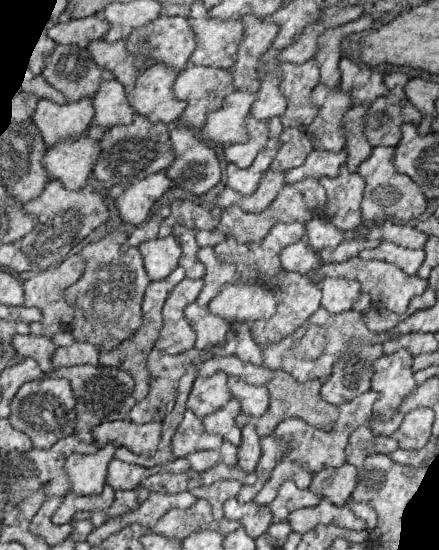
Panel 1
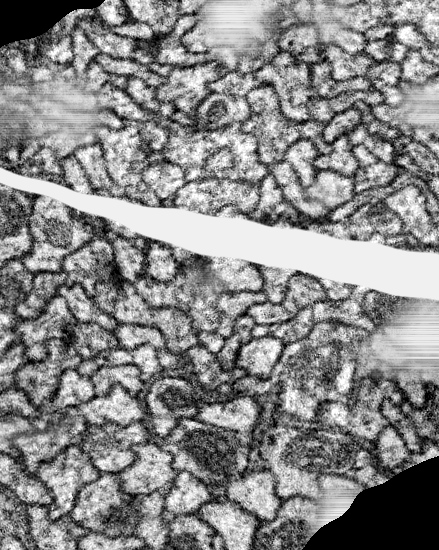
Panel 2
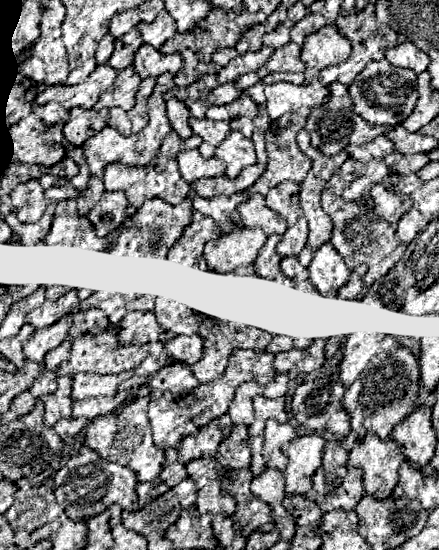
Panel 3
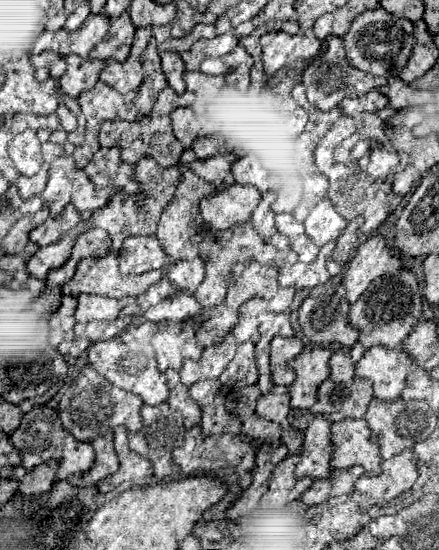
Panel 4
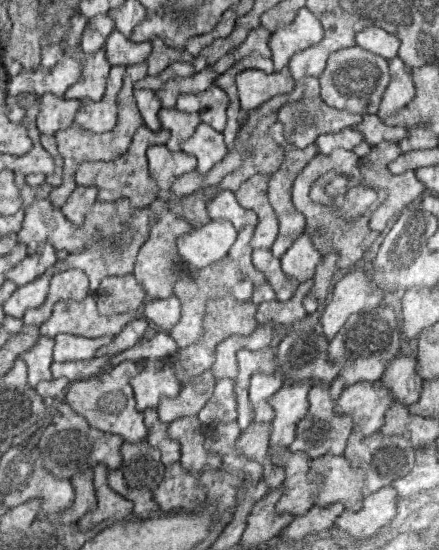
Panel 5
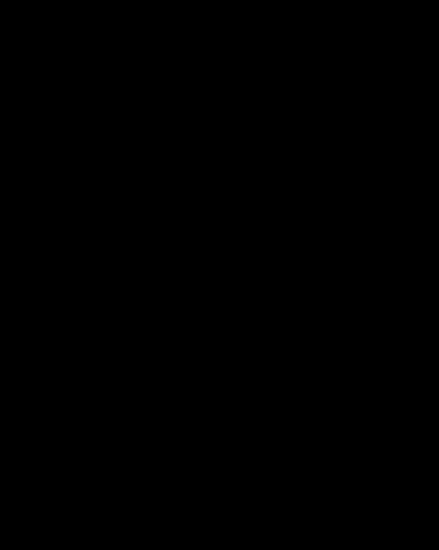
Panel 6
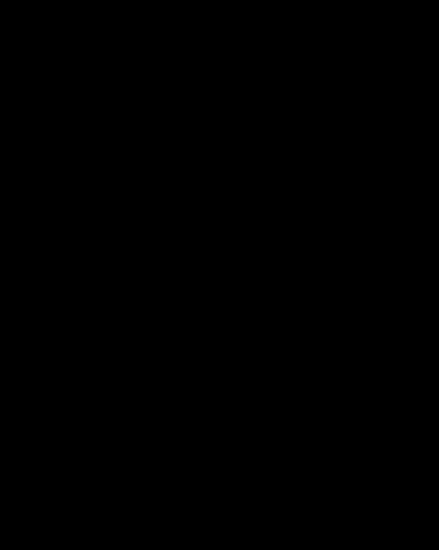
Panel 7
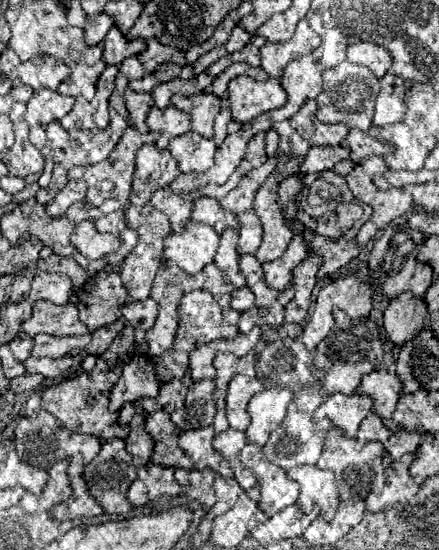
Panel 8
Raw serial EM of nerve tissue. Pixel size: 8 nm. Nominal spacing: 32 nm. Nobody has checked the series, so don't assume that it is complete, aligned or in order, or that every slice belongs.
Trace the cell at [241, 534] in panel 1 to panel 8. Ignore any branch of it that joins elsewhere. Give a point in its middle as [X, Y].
[127, 11]

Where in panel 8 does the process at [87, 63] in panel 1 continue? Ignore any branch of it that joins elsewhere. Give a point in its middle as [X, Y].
[414, 414]

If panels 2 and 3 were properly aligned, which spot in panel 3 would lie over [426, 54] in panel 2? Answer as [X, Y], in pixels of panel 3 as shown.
[146, 16]

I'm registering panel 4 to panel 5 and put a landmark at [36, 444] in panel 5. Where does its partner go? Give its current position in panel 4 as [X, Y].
[57, 404]

